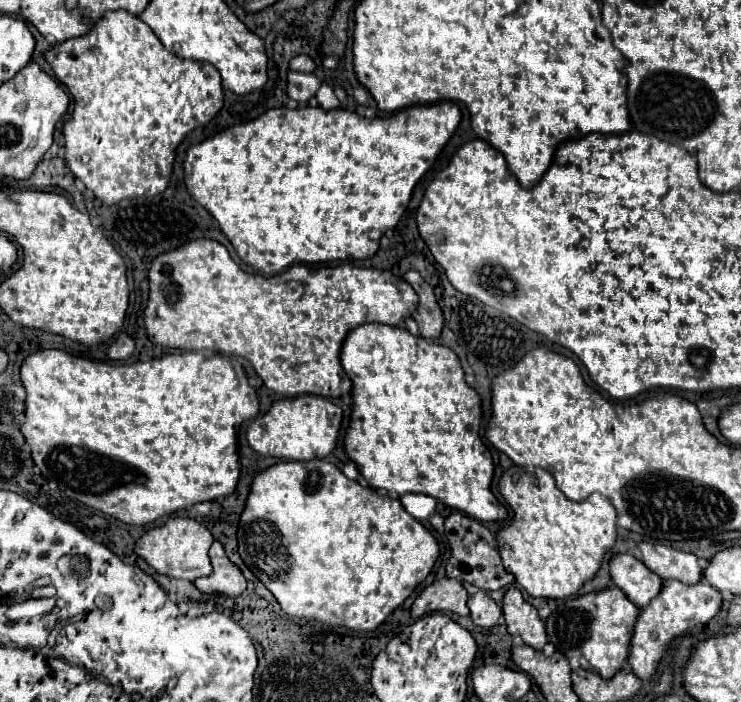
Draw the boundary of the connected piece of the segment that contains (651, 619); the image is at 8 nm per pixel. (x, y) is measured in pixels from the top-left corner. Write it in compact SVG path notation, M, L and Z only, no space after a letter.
M663 581L663 589L659 595L647 605L641 607L637 613L637 621L633 625L633 637L629 641L629 667L631 671L647 681L663 657L667 645L677 635L685 633L689 627L705 625L719 613L721 607L721 593L713 589L707 581L699 581L697 585L685 585L681 581Z

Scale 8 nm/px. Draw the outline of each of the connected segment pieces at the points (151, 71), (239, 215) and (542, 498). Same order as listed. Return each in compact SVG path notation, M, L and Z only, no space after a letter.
M109 11L95 21L89 33L55 43L45 59L57 79L75 99L71 115L63 121L65 161L71 173L107 205L131 197L153 197L169 185L175 149L195 127L207 125L223 107L223 89L217 69L209 63L181 59L167 51L151 27L127 11Z
M451 101L431 103L431 105L415 105L415 107L397 111L397 115L385 115L385 117L375 117L375 119L361 119L355 111L343 107L331 109L331 111L325 111L321 107L269 109L253 121L231 125L225 131L209 137L201 143L191 145L187 149L187 157L183 161L183 179L185 179L187 191L191 193L191 197L199 205L203 205L213 215L213 219L219 223L221 231L235 247L239 259L243 263L247 263L249 267L257 269L261 275L277 275L293 263L329 263L329 261L339 261L339 259L369 259L379 249L381 235L399 223L399 219L405 213L407 203L411 199L413 187L429 171L435 157L439 155L443 145L449 141L449 137L457 129L459 121L461 121L461 111Z
M513 465L511 469L515 471L505 471L497 483L513 513L511 521L495 533L501 561L531 597L565 599L599 571L605 551L617 537L617 513L601 495L589 495L585 501L567 499L545 469L535 465Z

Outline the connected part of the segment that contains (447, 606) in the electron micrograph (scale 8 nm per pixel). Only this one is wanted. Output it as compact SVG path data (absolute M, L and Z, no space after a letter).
M439 579L425 587L411 605L411 617L419 619L425 613L457 613L469 615L467 609L467 591L463 589L461 581L453 579Z

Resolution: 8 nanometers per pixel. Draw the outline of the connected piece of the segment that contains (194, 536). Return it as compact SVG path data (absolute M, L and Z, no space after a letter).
M169 517L161 527L149 529L141 539L135 541L135 553L161 575L195 581L199 577L209 575L211 571L211 561L207 555L211 543L213 535L205 525L185 517Z

